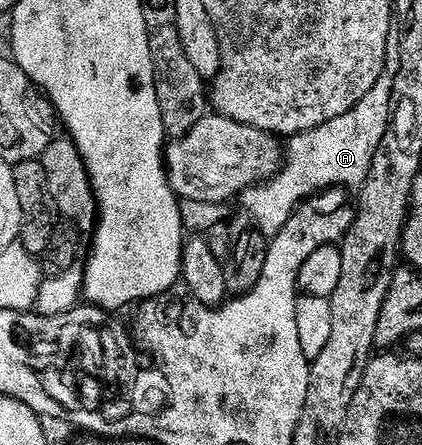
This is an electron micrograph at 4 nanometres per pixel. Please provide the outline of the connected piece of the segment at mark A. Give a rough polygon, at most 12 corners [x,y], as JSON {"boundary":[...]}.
{"boundary":[[398,35],[361,102],[285,144],[279,173],[243,192],[275,237],[328,188],[363,187],[391,117]]}

